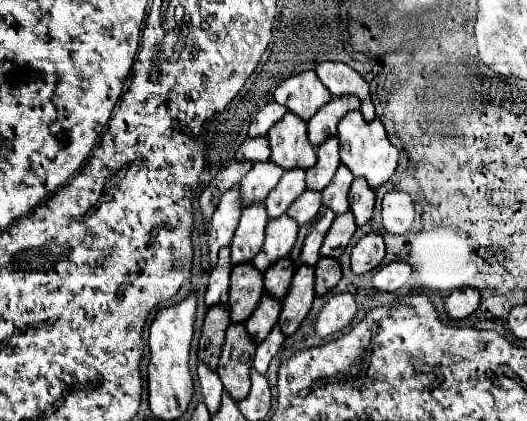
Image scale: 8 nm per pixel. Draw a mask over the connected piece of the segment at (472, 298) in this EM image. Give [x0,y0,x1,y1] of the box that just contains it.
[444,287,480,321]

